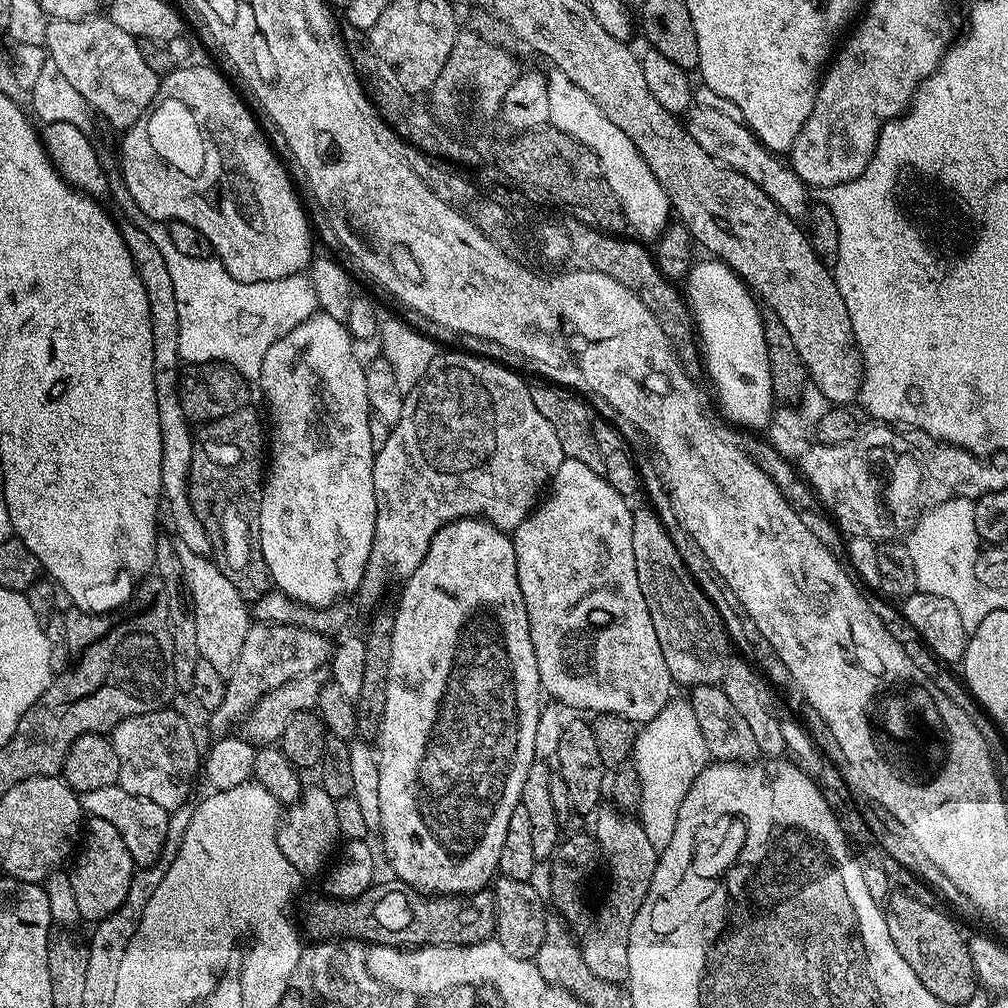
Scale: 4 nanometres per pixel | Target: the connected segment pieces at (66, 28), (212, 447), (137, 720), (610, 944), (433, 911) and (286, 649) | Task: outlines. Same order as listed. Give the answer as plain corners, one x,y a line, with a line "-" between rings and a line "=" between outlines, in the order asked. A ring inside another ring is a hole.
106,16
80,20
51,19
46,30
44,48
47,57
57,63
65,79
86,99
92,110
99,115
102,113
118,132
127,131
134,122
143,119
155,103
161,82
159,73
150,69
150,64
145,60
143,47
136,37
128,34
126,30
119,29
=
247,407
237,412
229,412
227,416
201,423
201,428
195,429
188,479
190,506
194,514
198,514
198,522
206,526
214,561
226,578
234,584
245,602
255,602
270,590
270,577
264,557
259,554
248,556
254,552
254,521
260,515
260,499
264,493
266,479
266,428
264,436
260,416
252,411
251,407
=
169,706
162,710
154,710
150,714
138,714
134,718
126,718
122,722
118,722
118,726
113,728
110,733
110,739
114,746
114,754
118,754
118,762
120,763
120,779
118,781
120,788
126,790
130,794
134,794
138,798
150,798
150,802
158,802
158,806
169,810
183,808
189,803
188,795
192,792
192,783
198,780
198,773
202,768
202,752
196,749
196,736
192,733
192,728
188,725
188,720
180,712
175,712
175,707
=
615,806
597,808
594,813
595,820
596,846
602,860
604,858
608,863
608,876
612,881
608,884
608,897
605,898
588,937
582,940
582,951
586,966
590,966
590,970
594,970
598,978
606,978
606,982
623,985
630,974
630,926
650,890
650,878
654,878
658,849
652,845
650,838
646,838
646,830
641,826
639,819
621,812
=
388,878
385,884
373,883
362,894
352,900
323,898
312,900
304,908
302,932
309,941
323,942
337,938
347,938
365,945
389,944
395,948
422,948
425,944
477,944
483,940
493,939
496,930
496,907
491,891
481,890
462,896
433,896
417,892
401,880
=
263,622
253,623
246,634
240,656
237,662
235,662
225,683
222,706
218,706
218,710
211,713
210,720
212,720
213,726
216,728
224,728
220,730
228,730
231,729
228,728
231,724
233,726
239,725
244,717
248,715
249,710
263,696
270,694
270,690
284,685
289,680
305,676
318,668
325,667
331,659
331,649
332,644
327,635
322,635
306,627

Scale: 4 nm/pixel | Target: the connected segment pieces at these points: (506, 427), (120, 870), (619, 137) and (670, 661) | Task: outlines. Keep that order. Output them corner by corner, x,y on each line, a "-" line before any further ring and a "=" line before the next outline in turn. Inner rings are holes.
444,350
434,357
422,378
405,395
402,418
391,425
386,444
374,452
376,517
374,538
358,589
362,603
376,604
391,584
408,580
418,570
422,558
426,558
426,550
442,526
455,520
483,518
511,534
528,517
566,457
558,443
558,434
538,414
538,406
534,406
529,385
524,385
523,379
519,371
494,360
471,352
=
91,817
87,821
79,852
75,866
70,870
72,890
81,919
99,922
113,913
125,900
136,865
126,850
122,836
106,819
=
552,70
547,73
546,79
551,127
565,132
583,149
595,154
610,190
622,206
627,227
633,228
638,234
637,237
652,242
663,236
674,216
672,203
662,182
658,182
650,166
646,166
642,154
638,154
630,138
626,138
626,134
622,134
622,130
618,130
618,126
614,126
614,122
610,122
606,114
602,114
602,110
589,98
586,90
578,90
578,86
574,86
574,82
566,78
566,74
=
645,506
640,509
637,507
633,511
632,538
634,567
638,569
638,586
642,586
642,598
646,598
646,606
654,622
654,634
658,634
658,646
662,646
662,658
666,658
666,666
673,681
677,685
686,684
688,688
717,685
728,661
730,641
716,607
709,602
708,596
688,571
680,552
674,546
673,533
664,526
651,507

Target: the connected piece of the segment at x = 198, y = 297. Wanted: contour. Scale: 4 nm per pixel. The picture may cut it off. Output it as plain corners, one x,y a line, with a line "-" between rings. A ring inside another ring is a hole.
170,234
146,235
152,236
170,270
174,299
178,301
178,350
185,365
226,364
249,382
259,381
266,350
318,310
314,282
307,274
243,284
224,269
221,260
183,255
171,242

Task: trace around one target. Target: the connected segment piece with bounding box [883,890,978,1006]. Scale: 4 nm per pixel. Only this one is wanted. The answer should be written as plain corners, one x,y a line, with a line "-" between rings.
899,890
893,891
888,898
888,903
883,905
883,909
886,927
890,929
890,938
894,938
894,946
898,946
898,954
902,954
906,962
910,962
910,970
918,974
922,986
926,986
926,990
930,990
934,998
938,998
946,1006
958,1006
978,991
974,962
968,953
968,940
960,933
959,926
946,913
940,912
939,907
926,906

